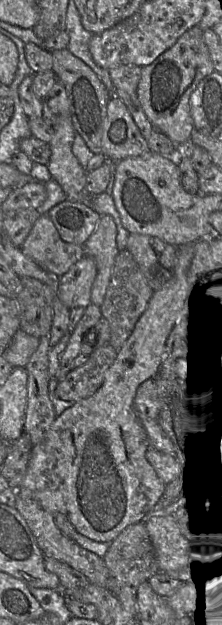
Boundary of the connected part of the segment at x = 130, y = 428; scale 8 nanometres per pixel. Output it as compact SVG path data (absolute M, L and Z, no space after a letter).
M187 243L178 247L173 276L153 293L131 335L120 347L114 363L106 371L98 390L56 416L44 439L32 448L20 487L28 490L47 512L64 514L79 534L91 540L110 543L129 525L145 521L166 489L146 458L149 439L135 414L133 403L139 385L158 375L170 335L197 290L194 246L195 243Z

